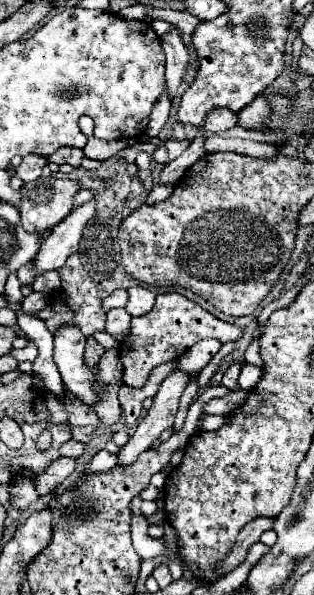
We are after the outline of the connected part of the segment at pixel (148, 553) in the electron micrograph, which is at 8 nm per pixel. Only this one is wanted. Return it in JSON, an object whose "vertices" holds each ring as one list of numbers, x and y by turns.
{"vertices":[[133,514,131,516,131,540,133,540,133,548,137,550,137,554,147,560,147,558,153,558,153,556,159,556,165,552,165,540,153,540,149,534,147,534,147,526,151,524,161,524,163,526,163,520,165,518,147,518,143,514]]}

